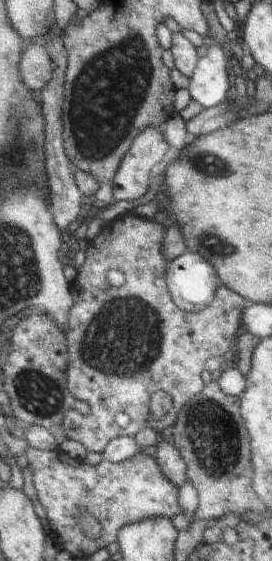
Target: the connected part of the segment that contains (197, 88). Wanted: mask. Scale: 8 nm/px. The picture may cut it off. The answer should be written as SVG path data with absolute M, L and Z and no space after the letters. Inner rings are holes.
M211 46L206 55L198 59L188 89L191 98L204 109L220 104L226 98L228 74L222 46Z

